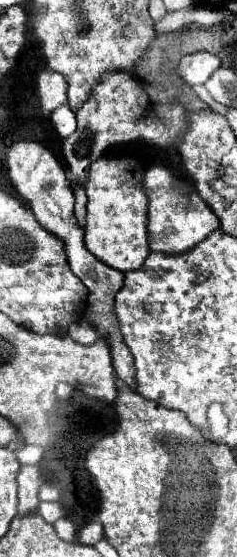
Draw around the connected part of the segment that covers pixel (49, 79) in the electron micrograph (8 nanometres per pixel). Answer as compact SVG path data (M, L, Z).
M45 68L37 78L37 90L39 90L39 104L43 110L53 112L55 108L63 106L67 102L67 82L65 76Z

